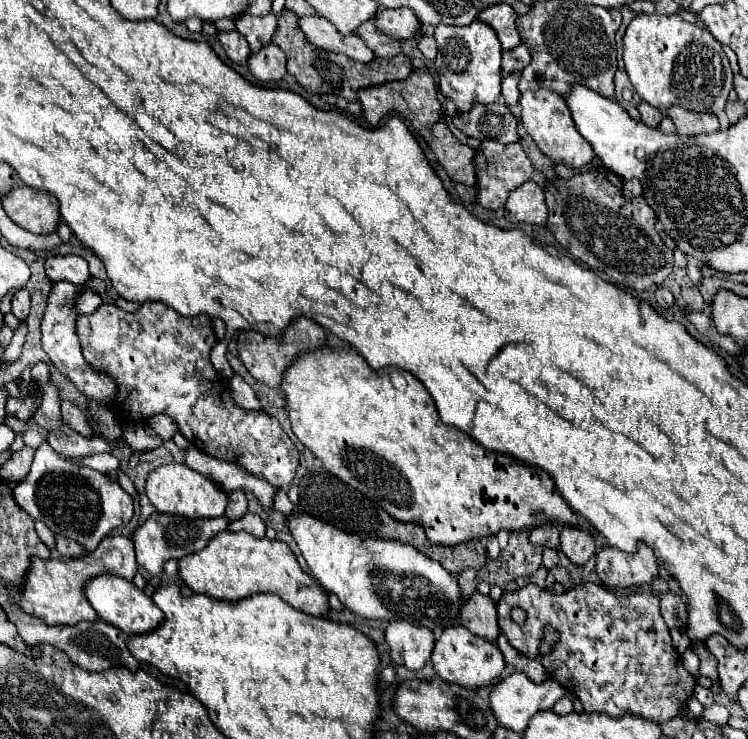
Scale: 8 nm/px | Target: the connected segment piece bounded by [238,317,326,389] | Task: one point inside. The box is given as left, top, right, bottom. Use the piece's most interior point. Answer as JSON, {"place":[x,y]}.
{"place":[266,358]}

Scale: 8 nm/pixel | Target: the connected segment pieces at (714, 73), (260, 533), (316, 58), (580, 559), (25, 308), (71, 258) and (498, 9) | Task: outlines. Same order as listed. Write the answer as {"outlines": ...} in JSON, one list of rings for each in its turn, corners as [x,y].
{"outlines":[[[[636,15],[624,35],[624,65],[642,101],[662,113],[672,105],[680,105],[686,111],[718,115],[724,111],[732,89],[732,71],[722,45],[708,29],[686,23],[678,15]]],[[[246,513],[242,519],[232,521],[232,523],[228,525],[228,531],[230,531],[230,533],[246,531],[246,533],[250,533],[250,535],[254,535],[254,537],[264,537],[266,525],[264,525],[264,521],[262,521],[258,515],[254,515],[254,513]]],[[[282,11],[282,15],[278,17],[278,29],[274,35],[274,43],[286,53],[288,57],[288,73],[296,77],[296,81],[312,93],[334,93],[340,95],[348,101],[356,101],[356,93],[362,87],[372,87],[372,85],[380,85],[380,83],[388,83],[388,81],[402,81],[412,73],[412,61],[410,57],[406,57],[404,53],[390,57],[390,59],[374,59],[370,63],[356,63],[354,59],[346,57],[346,55],[338,55],[338,53],[330,53],[324,49],[318,49],[314,45],[310,45],[302,33],[298,33],[298,29],[294,29],[294,21],[298,17],[290,11]]],[[[564,525],[560,533],[560,549],[574,565],[584,565],[590,557],[594,557],[596,541],[590,531],[582,527]]],[[[20,289],[14,293],[12,297],[12,313],[18,319],[26,319],[30,313],[30,291],[28,289]]],[[[50,255],[44,263],[46,275],[50,281],[70,281],[74,285],[82,285],[88,277],[88,263],[78,255]]],[[[502,3],[502,5],[492,5],[488,9],[484,9],[480,15],[478,15],[478,21],[490,25],[496,33],[498,33],[498,39],[502,43],[502,49],[514,49],[520,41],[518,37],[518,31],[516,31],[516,13],[510,5]]]]}

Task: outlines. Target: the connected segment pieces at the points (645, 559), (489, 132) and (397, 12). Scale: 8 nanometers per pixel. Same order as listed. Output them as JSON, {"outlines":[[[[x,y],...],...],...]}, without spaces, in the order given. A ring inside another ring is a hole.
{"outlines":[[[[640,543],[636,553],[624,553],[624,551],[618,551],[618,549],[606,545],[596,553],[596,573],[606,585],[638,587],[638,585],[650,583],[658,575],[658,561],[646,543]]],[[[496,101],[494,105],[474,105],[474,111],[462,115],[458,113],[454,117],[454,125],[468,137],[474,139],[492,139],[498,143],[514,143],[518,141],[518,121],[502,105],[502,101]]],[[[378,9],[376,17],[374,17],[374,25],[388,37],[392,39],[412,39],[412,37],[420,37],[422,33],[418,33],[420,23],[414,17],[414,11],[410,9]]]]}

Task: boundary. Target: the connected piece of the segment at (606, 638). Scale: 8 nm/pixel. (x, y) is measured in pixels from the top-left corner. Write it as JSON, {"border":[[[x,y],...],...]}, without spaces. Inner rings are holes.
{"border":[[[530,583],[514,593],[504,593],[498,603],[498,625],[508,637],[510,645],[524,653],[528,659],[538,659],[546,669],[548,677],[558,681],[564,689],[572,691],[584,711],[588,713],[606,713],[608,717],[624,717],[626,713],[646,717],[652,723],[664,723],[680,713],[688,697],[694,691],[694,677],[684,669],[682,657],[676,653],[668,627],[660,615],[658,597],[648,591],[626,591],[612,589],[606,585],[586,583],[586,587],[574,587],[562,595],[554,595],[546,589],[540,589],[536,583]],[[520,607],[526,611],[526,621],[522,625],[514,623],[510,611]],[[544,625],[552,625],[560,631],[560,641],[550,657],[540,655],[540,639]]]}

